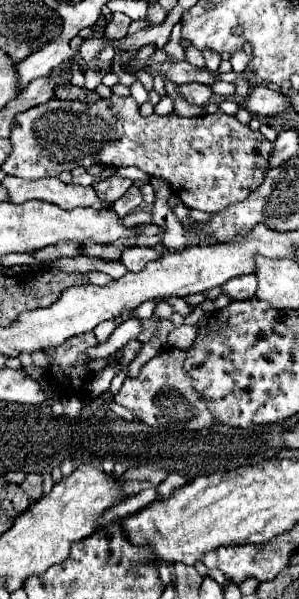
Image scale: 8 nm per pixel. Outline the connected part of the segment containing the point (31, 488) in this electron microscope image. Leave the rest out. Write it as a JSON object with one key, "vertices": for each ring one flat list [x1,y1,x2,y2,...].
{"vertices":[[29,474,25,478,25,482,21,484,21,488,29,494,29,498,35,502,43,496,43,476,41,474]]}

